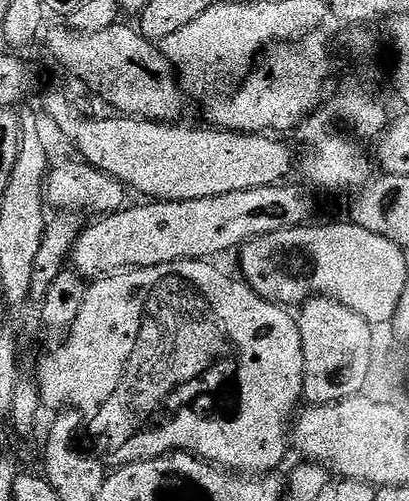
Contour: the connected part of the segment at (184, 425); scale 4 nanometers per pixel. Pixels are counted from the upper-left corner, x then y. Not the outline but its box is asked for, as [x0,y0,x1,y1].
[36,260,304,474]

